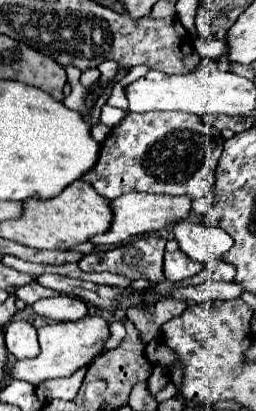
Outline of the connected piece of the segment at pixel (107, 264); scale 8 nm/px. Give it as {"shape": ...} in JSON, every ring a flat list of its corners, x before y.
{"shape":[[156,235,138,237,126,245,84,255,78,261,78,267,88,273,112,271,112,273,126,275,130,279,146,277,158,283,162,281,164,245,166,245,164,237,156,237]]}

